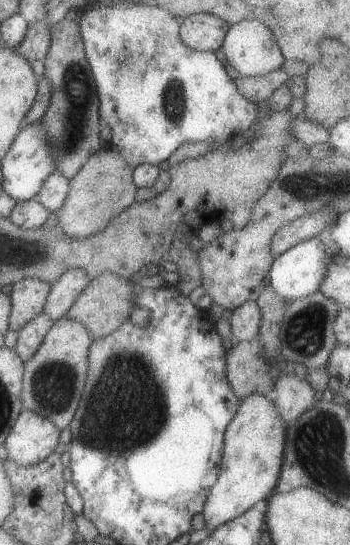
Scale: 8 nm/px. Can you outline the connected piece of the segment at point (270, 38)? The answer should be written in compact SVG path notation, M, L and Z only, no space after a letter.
M248 18L232 24L226 34L221 50L227 61L240 76L261 76L280 69L285 61L280 46L271 29L255 19Z

